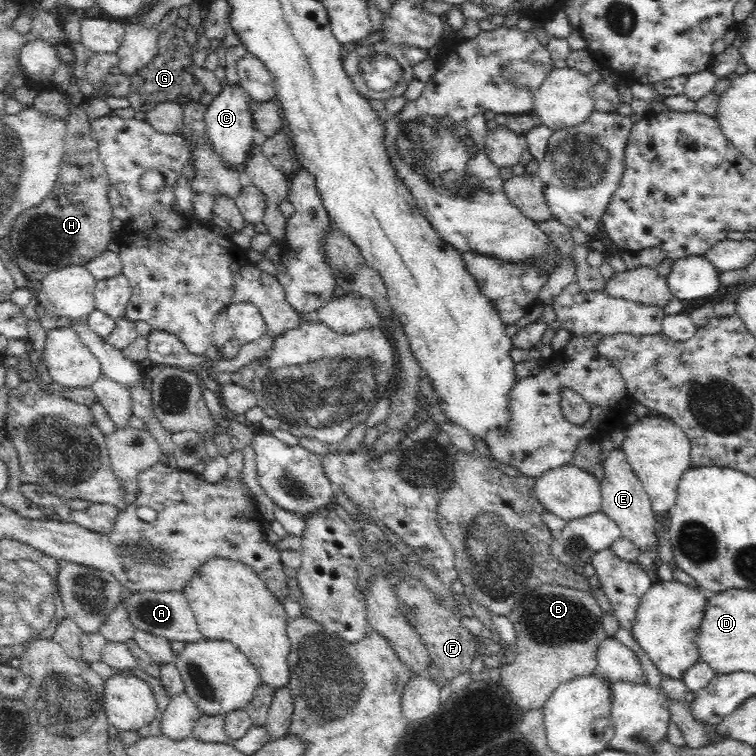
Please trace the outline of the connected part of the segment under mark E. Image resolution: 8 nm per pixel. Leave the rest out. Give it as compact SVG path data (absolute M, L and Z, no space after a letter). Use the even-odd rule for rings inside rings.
M615 446L604 462L604 478L601 483L601 511L620 528L621 537L628 540L640 553L653 551L657 546L657 518L653 513L650 499L644 492L640 479L628 465L621 447Z

